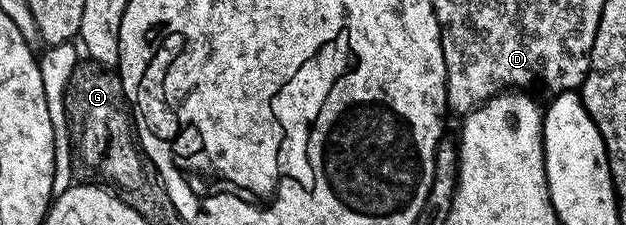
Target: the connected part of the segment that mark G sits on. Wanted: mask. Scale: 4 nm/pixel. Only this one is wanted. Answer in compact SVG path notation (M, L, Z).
M92 60L78 61L65 88L65 114L69 124L70 164L78 183L104 186L128 206L133 194L162 186L157 169L148 162L137 141L120 73Z

